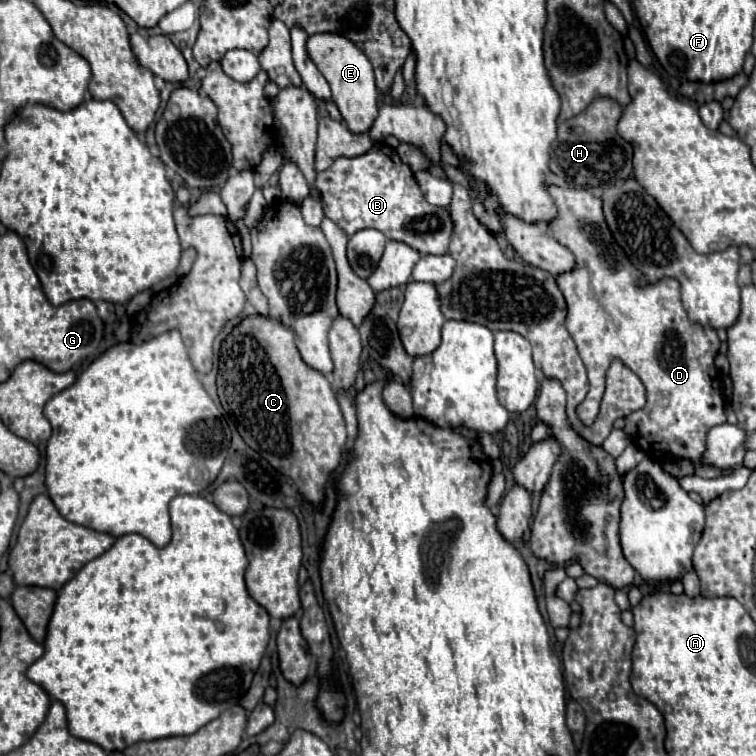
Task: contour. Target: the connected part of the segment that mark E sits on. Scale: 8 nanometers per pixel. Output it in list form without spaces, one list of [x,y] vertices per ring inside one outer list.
[[[335,33],[311,35],[307,41],[307,53],[309,53],[311,61],[317,65],[317,69],[321,71],[321,75],[327,79],[327,83],[331,87],[331,99],[339,107],[349,131],[355,135],[367,133],[379,113],[377,87],[375,87],[371,61],[365,57],[365,53],[361,49],[351,45],[351,41],[347,41],[345,37],[339,37]]]

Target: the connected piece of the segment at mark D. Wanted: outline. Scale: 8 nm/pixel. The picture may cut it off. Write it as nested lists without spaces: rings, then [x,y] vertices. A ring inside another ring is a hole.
[[[555,185],[549,187],[549,193],[559,209],[559,217],[551,221],[549,233],[561,245],[571,249],[571,253],[575,253],[575,259],[579,261],[579,269],[575,269],[575,273],[563,273],[563,277],[557,277],[557,285],[567,301],[565,327],[571,333],[585,367],[589,367],[589,393],[576,409],[578,417],[585,425],[591,425],[595,421],[599,413],[596,402],[601,402],[605,393],[605,373],[609,371],[615,359],[621,359],[623,365],[629,367],[643,381],[647,389],[647,405],[625,419],[623,431],[627,435],[635,431],[647,443],[665,443],[665,451],[677,459],[687,459],[695,467],[695,475],[699,477],[713,479],[725,475],[723,469],[703,463],[707,431],[727,421],[725,403],[719,385],[719,373],[713,363],[721,345],[715,329],[701,327],[687,317],[679,297],[679,283],[675,279],[663,279],[643,289],[637,287],[635,279],[639,273],[627,261],[619,245],[615,245],[607,229],[607,223],[603,221],[599,197],[593,197],[585,189],[561,189]]]

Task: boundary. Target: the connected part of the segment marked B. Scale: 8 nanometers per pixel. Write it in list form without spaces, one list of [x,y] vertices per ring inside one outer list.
[[[375,143],[371,151],[359,157],[341,157],[333,165],[317,173],[315,191],[321,195],[325,217],[337,223],[345,235],[361,229],[377,229],[391,241],[401,241],[421,255],[445,255],[451,239],[451,219],[447,209],[429,205],[415,183],[413,171],[405,165],[397,151],[385,143]]]

